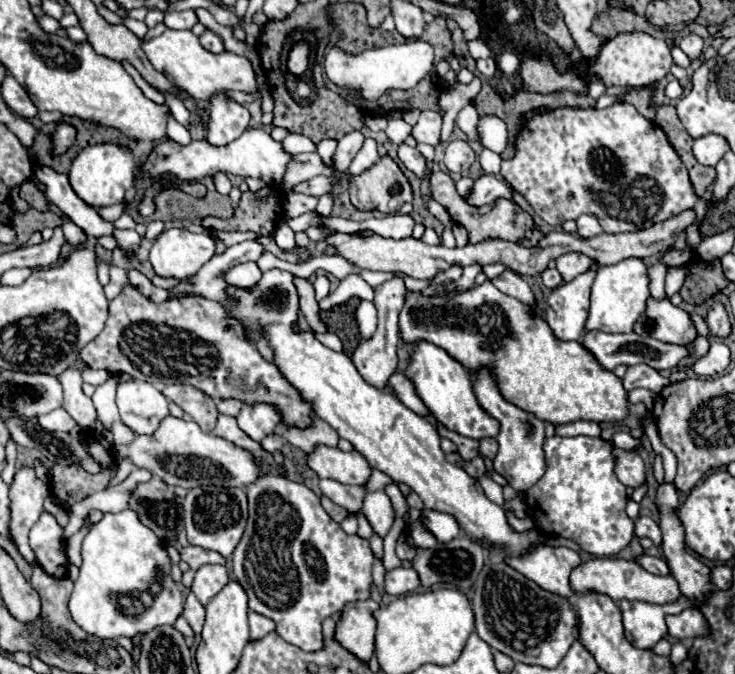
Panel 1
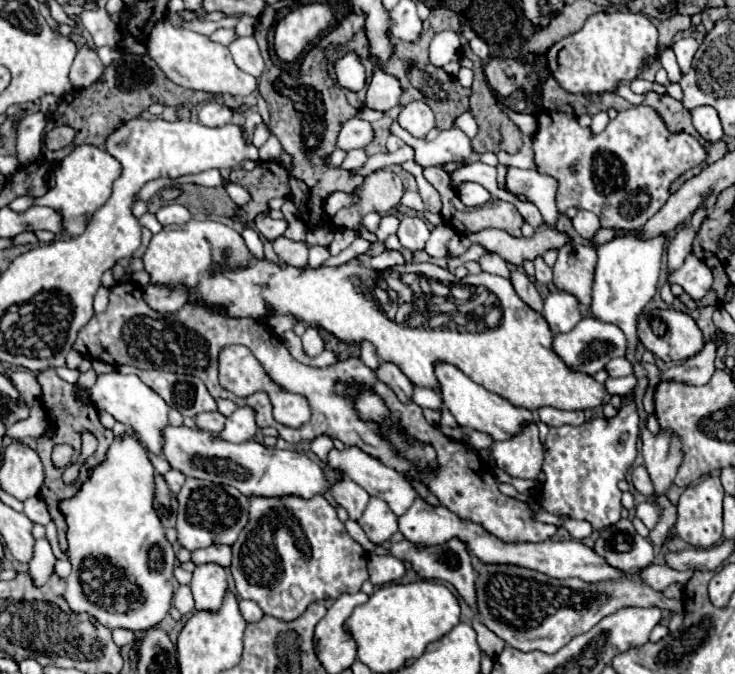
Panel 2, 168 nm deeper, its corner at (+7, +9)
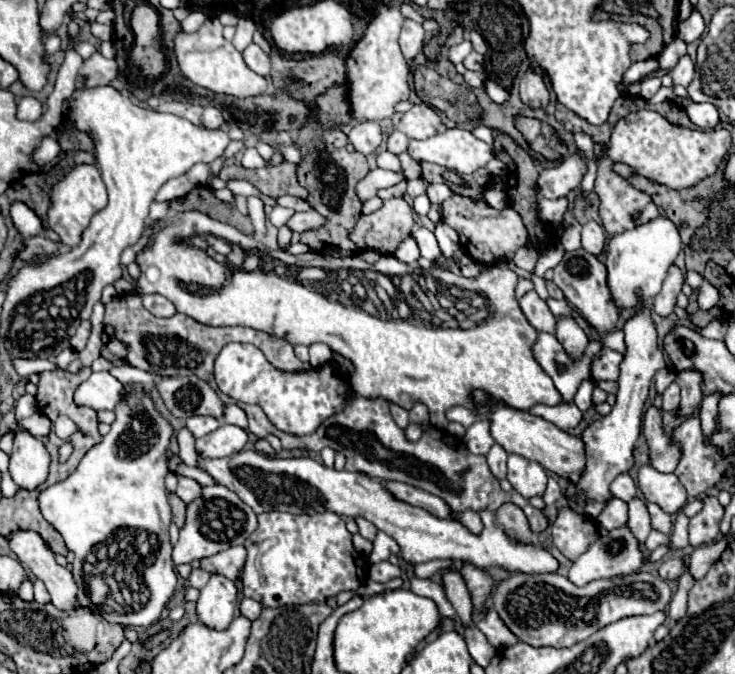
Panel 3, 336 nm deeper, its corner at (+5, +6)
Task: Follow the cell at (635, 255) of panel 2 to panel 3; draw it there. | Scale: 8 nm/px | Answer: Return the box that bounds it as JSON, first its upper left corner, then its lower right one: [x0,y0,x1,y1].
[606,216,682,308]

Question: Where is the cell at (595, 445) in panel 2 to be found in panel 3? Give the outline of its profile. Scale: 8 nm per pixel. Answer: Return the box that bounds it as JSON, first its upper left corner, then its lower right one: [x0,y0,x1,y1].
[568,300,666,502]

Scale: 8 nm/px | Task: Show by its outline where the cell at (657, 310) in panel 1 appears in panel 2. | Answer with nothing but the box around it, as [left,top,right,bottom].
[638,309,704,361]

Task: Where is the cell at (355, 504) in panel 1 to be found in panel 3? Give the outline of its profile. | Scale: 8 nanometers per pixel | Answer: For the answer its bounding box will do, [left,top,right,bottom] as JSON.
[356,518,376,540]

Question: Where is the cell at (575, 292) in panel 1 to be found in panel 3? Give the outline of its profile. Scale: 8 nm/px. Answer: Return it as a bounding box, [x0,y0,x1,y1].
[556,318,588,362]

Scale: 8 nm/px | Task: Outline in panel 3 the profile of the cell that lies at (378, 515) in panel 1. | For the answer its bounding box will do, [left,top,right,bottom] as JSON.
[368,532,400,564]

